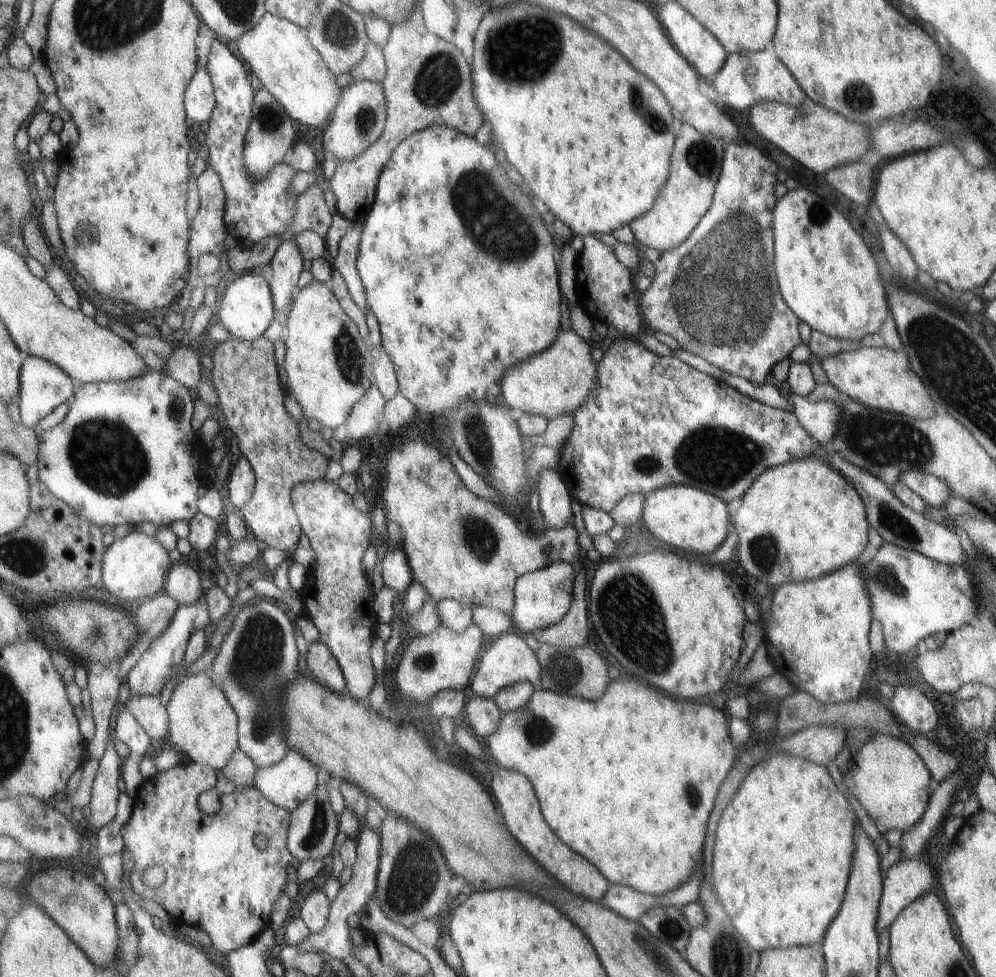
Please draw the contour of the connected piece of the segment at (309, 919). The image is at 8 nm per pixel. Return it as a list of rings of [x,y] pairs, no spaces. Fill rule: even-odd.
[[[324,889],[313,890],[301,907],[301,917],[307,922],[313,933],[326,930],[330,922],[333,902]]]

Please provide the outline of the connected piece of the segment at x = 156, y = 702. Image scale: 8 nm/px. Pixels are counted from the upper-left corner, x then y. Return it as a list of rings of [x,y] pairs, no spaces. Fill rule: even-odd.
[[[136,696],[129,698],[126,708],[130,709],[140,724],[146,728],[152,738],[164,740],[170,737],[171,716],[167,706],[154,696]]]

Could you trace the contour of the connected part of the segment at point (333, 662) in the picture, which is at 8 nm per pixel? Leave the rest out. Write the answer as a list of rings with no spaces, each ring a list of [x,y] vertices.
[[[320,640],[309,645],[307,661],[312,670],[312,675],[318,678],[326,688],[350,698],[351,692],[338,658],[327,644]]]

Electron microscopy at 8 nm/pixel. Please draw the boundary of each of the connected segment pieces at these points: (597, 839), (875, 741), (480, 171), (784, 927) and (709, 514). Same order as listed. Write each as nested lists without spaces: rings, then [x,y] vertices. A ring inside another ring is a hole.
[[[626,676],[612,681],[606,696],[598,701],[538,688],[526,708],[504,713],[500,730],[494,736],[487,738],[487,744],[492,750],[492,758],[498,762],[498,765],[506,770],[522,770],[532,780],[534,788],[537,789],[538,798],[541,800],[546,820],[570,848],[574,848],[576,852],[580,852],[588,860],[597,864],[614,884],[628,886],[646,895],[654,896],[666,896],[682,888],[692,878],[696,878],[698,870],[702,870],[704,836],[706,836],[704,832],[706,832],[708,814],[712,812],[718,786],[722,784],[722,780],[728,776],[728,772],[736,762],[736,752],[726,728],[726,718],[718,708],[712,708],[702,702],[692,702],[692,700],[674,702],[670,696],[664,696],[662,692],[644,684],[642,680],[626,678]]]
[[[870,733],[860,750],[851,755],[848,764],[851,772],[848,782],[849,791],[872,818],[880,834],[892,830],[907,831],[922,818],[934,783],[922,758],[904,740],[889,734]]]
[[[432,126],[418,131],[404,140],[387,164],[378,187],[377,203],[372,214],[366,219],[358,266],[370,301],[369,309],[376,316],[382,336],[382,344],[390,358],[396,364],[401,391],[420,406],[422,412],[430,414],[448,414],[464,402],[482,402],[492,406],[508,404],[504,397],[504,376],[514,366],[542,354],[557,343],[562,330],[562,302],[564,291],[560,288],[560,264],[558,264],[558,248],[550,234],[540,210],[536,208],[532,198],[524,194],[516,182],[510,180],[508,170],[498,162],[493,146],[482,144],[477,138],[470,138],[454,128]]]
[[[780,752],[751,768],[722,812],[715,831],[712,886],[732,926],[754,952],[820,945],[844,900],[858,823],[852,804],[838,790],[826,767]]]
[[[674,485],[647,494],[645,529],[671,547],[689,552],[712,554],[718,550],[728,536],[728,510],[726,503],[717,496],[691,486]]]

